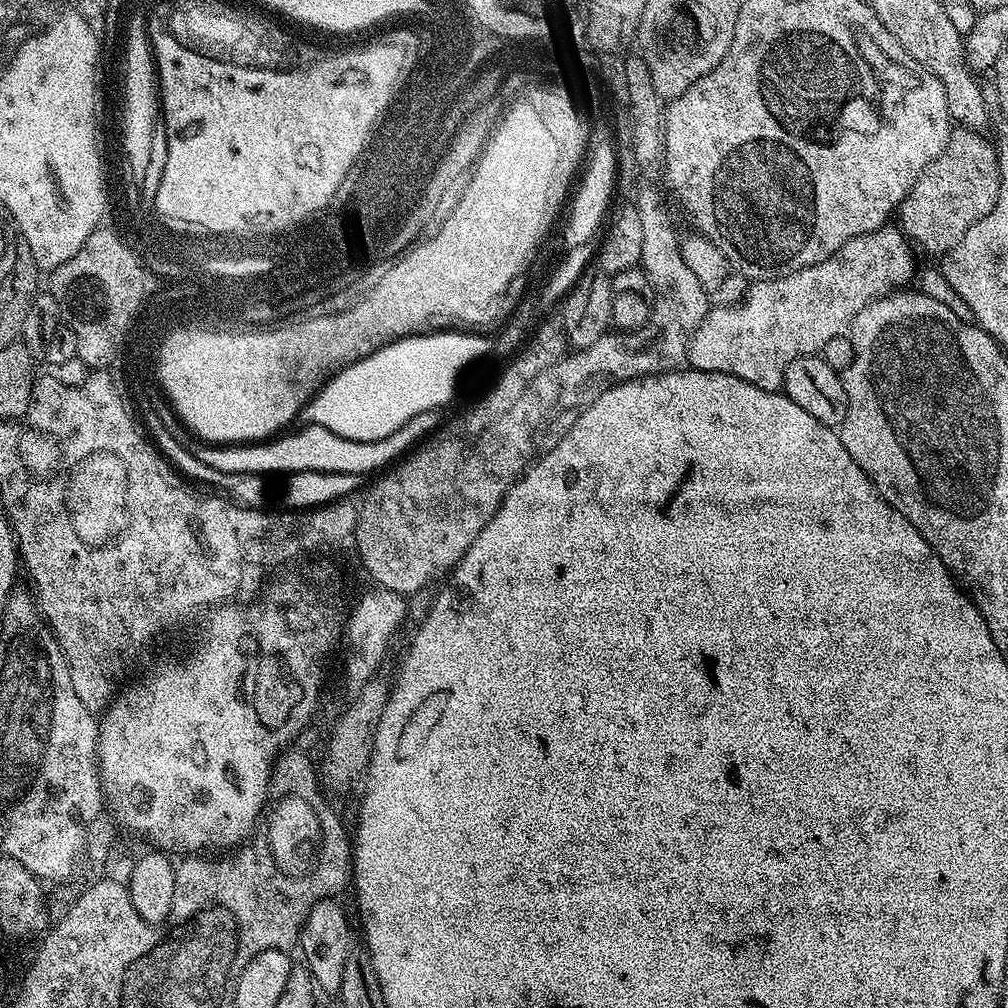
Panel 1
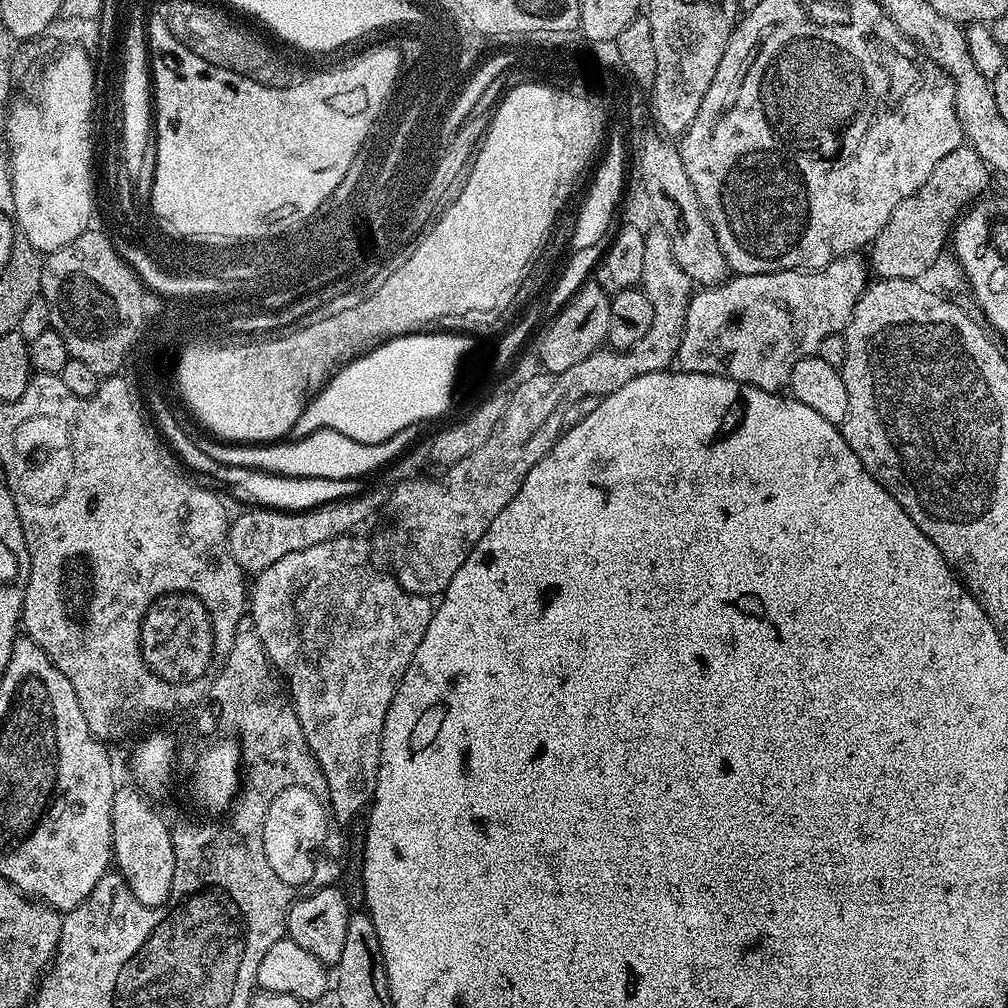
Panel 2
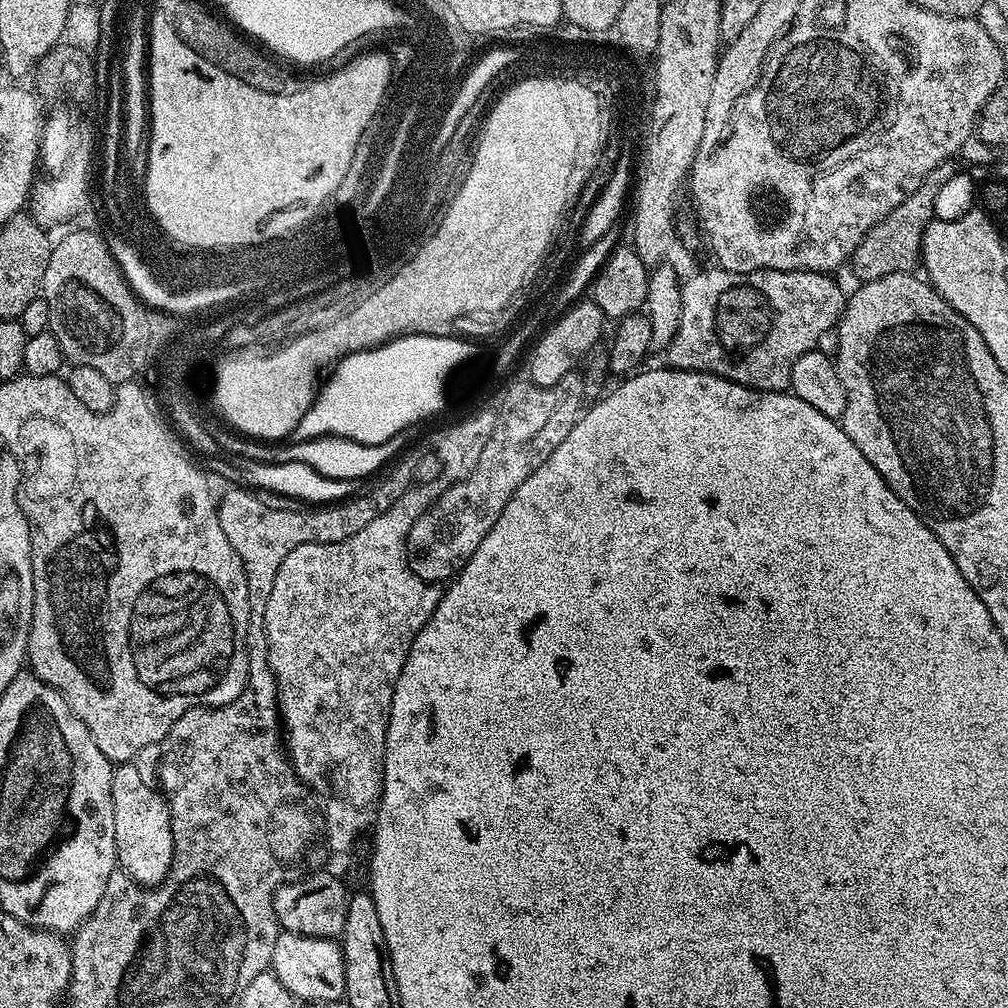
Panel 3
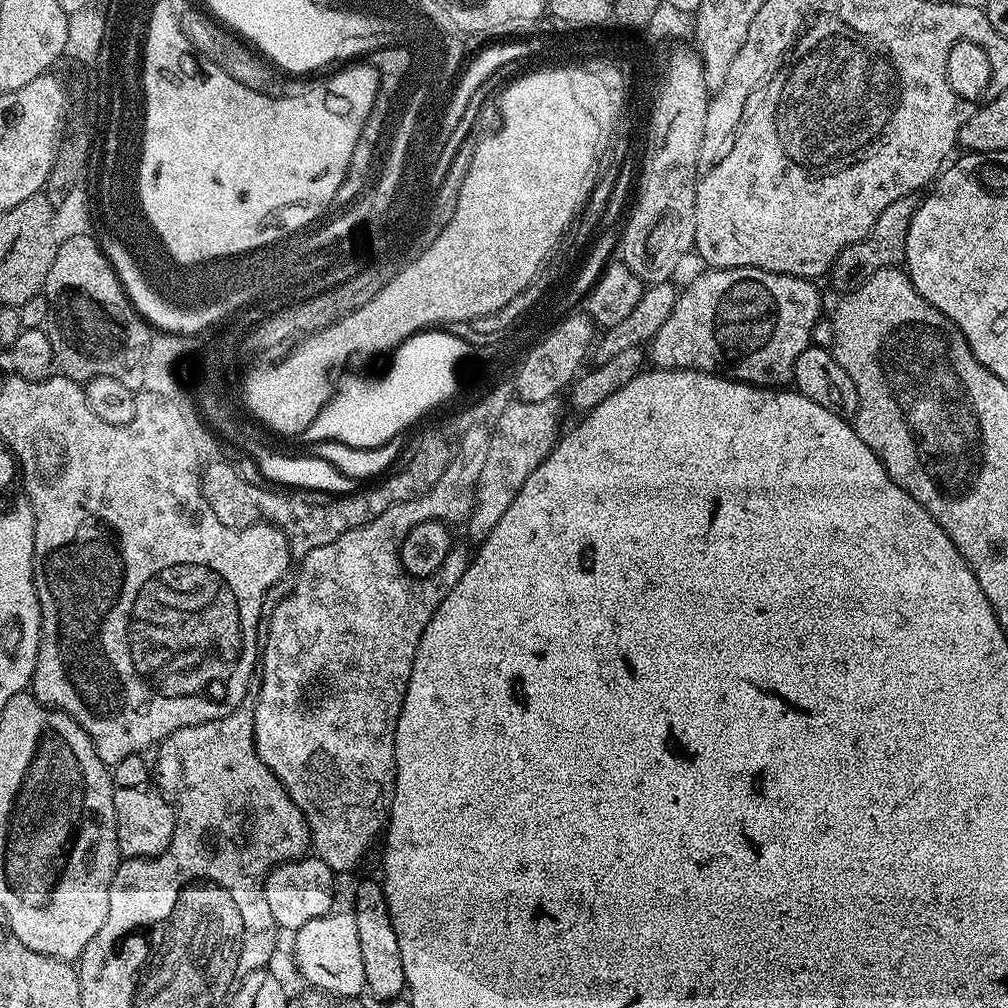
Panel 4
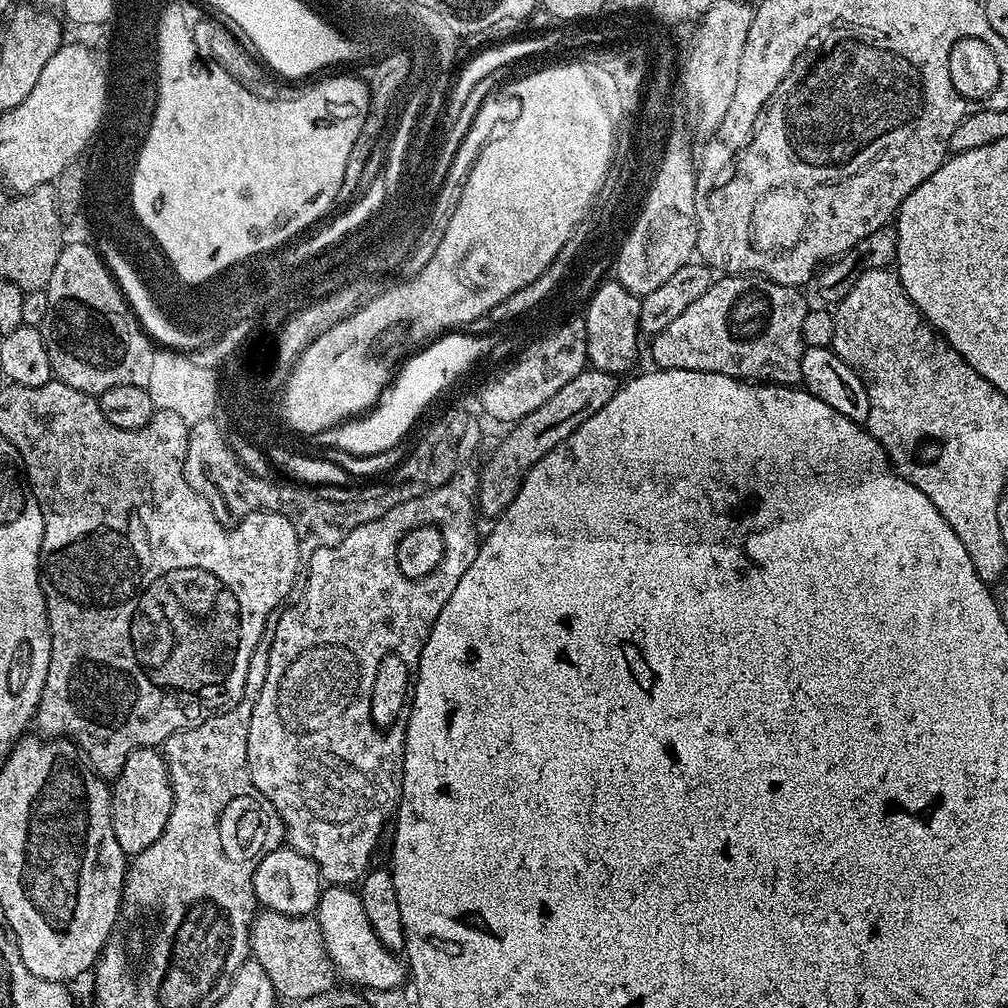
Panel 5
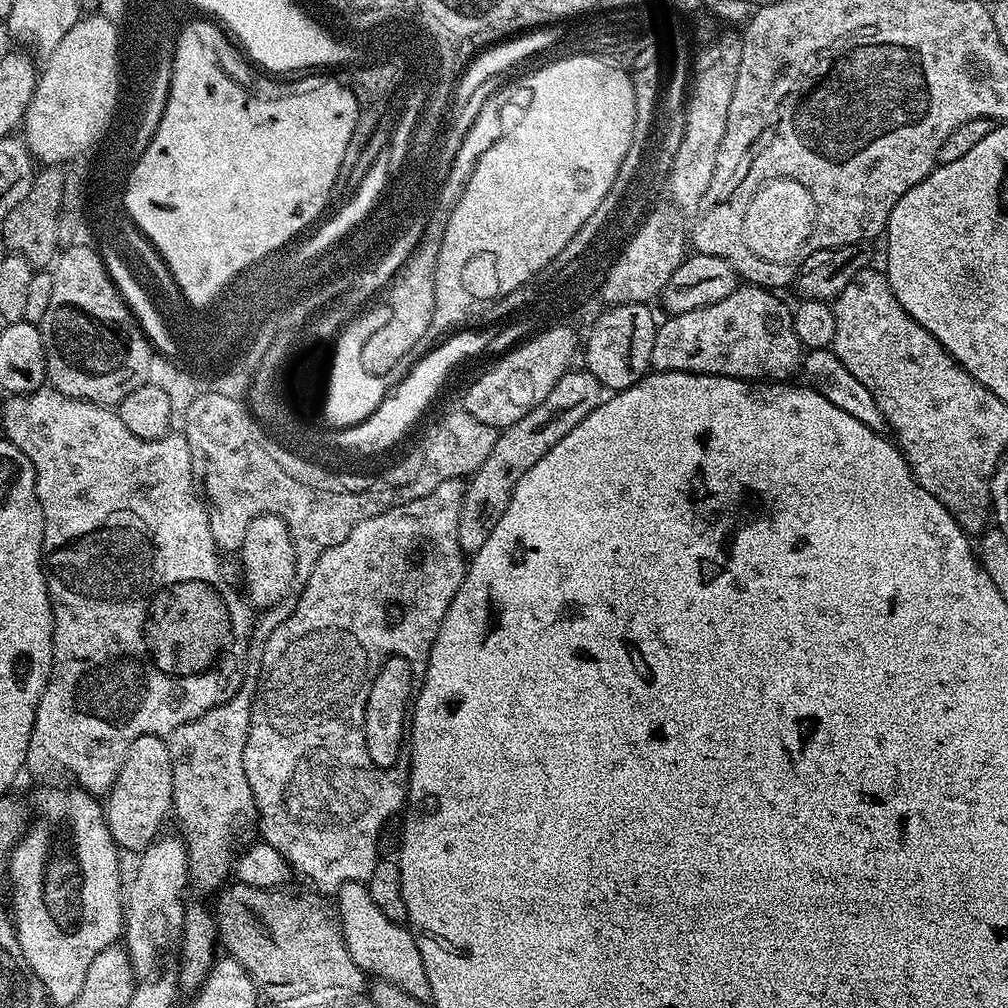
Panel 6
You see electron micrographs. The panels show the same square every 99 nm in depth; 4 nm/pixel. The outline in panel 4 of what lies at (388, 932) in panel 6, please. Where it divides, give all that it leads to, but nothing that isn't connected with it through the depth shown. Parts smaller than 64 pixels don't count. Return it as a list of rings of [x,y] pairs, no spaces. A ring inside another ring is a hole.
[[[333,910],[322,918],[314,918],[314,922],[306,922],[306,926],[295,929],[292,940],[292,956],[296,959],[296,968],[305,980],[309,989],[317,992],[329,992],[335,996],[360,998],[365,995],[366,970],[362,966],[362,950],[358,946],[358,926],[354,923],[351,911]]]

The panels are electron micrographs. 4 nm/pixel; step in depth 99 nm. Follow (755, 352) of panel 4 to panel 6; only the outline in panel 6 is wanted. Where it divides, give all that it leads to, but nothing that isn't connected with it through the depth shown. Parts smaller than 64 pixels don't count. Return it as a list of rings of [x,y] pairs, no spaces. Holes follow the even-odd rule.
[[[737,286],[733,293],[713,305],[669,315],[657,327],[652,368],[658,372],[701,372],[704,376],[736,376],[753,382],[788,382],[801,371],[802,349],[794,334],[792,312],[775,291],[755,286]]]

